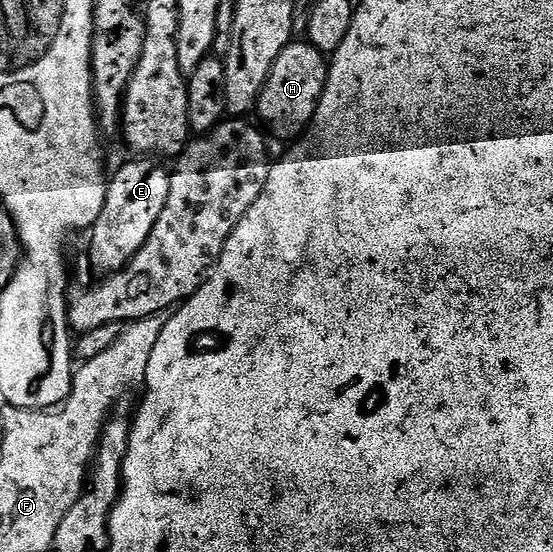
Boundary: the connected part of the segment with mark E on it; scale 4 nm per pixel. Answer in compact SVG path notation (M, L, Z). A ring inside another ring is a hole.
M132 157L113 175L111 172L107 180L106 205L102 205L102 213L98 213L98 221L94 221L87 236L88 263L100 277L117 275L140 252L142 245L146 245L158 217L162 217L170 193L170 171L160 163L163 162L152 157Z

